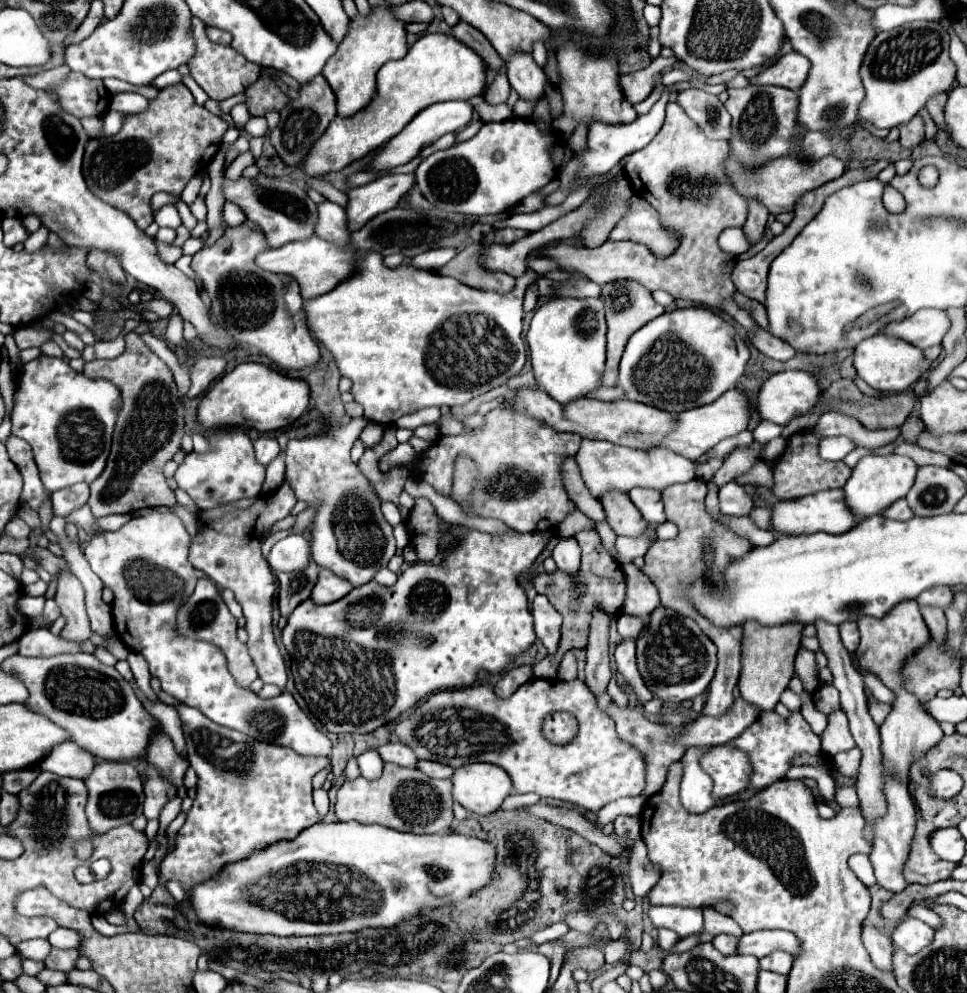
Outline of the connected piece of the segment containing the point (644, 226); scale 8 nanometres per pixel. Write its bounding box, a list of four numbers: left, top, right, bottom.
[608,196,682,258]

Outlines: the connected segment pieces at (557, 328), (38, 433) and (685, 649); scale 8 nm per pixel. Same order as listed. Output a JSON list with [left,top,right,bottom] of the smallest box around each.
[[528,298,606,404],[12,356,122,492],[638,606,716,704]]

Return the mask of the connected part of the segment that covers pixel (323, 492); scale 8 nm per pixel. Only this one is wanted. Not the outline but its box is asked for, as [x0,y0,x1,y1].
[286,418,396,586]

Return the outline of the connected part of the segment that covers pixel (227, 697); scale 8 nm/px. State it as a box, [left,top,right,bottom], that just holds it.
[86,512,332,756]

